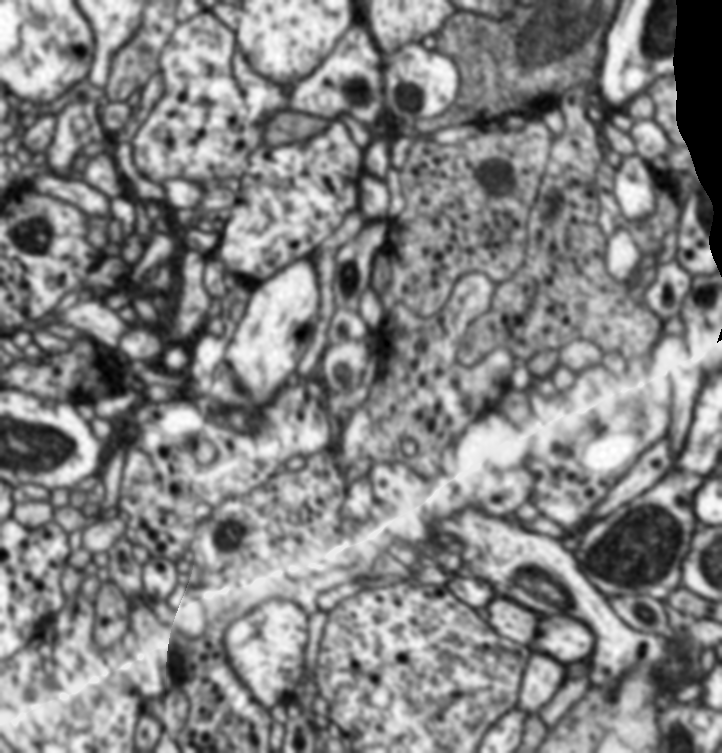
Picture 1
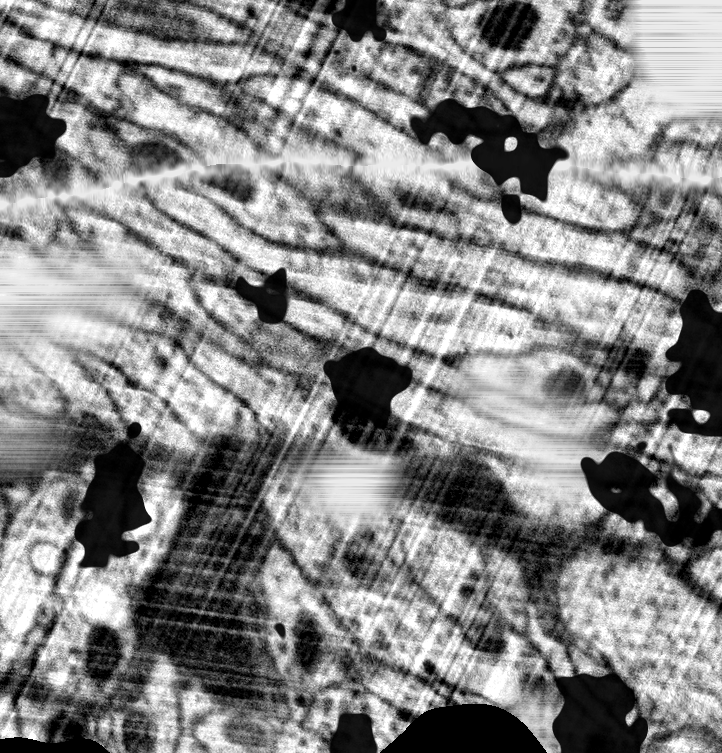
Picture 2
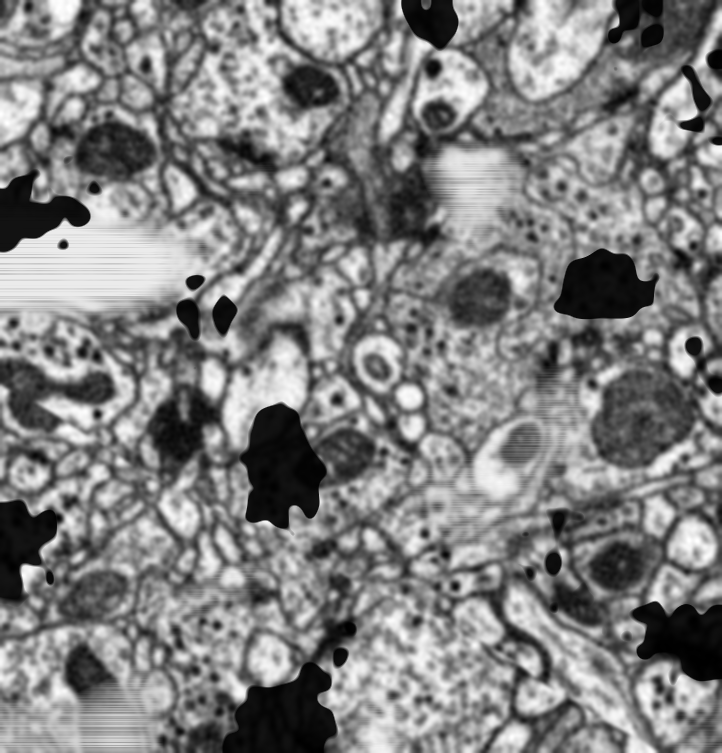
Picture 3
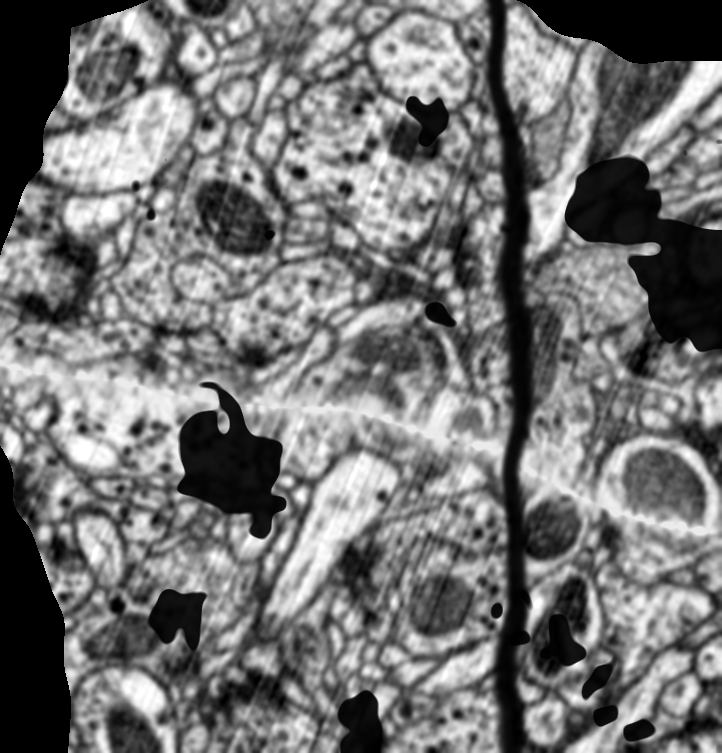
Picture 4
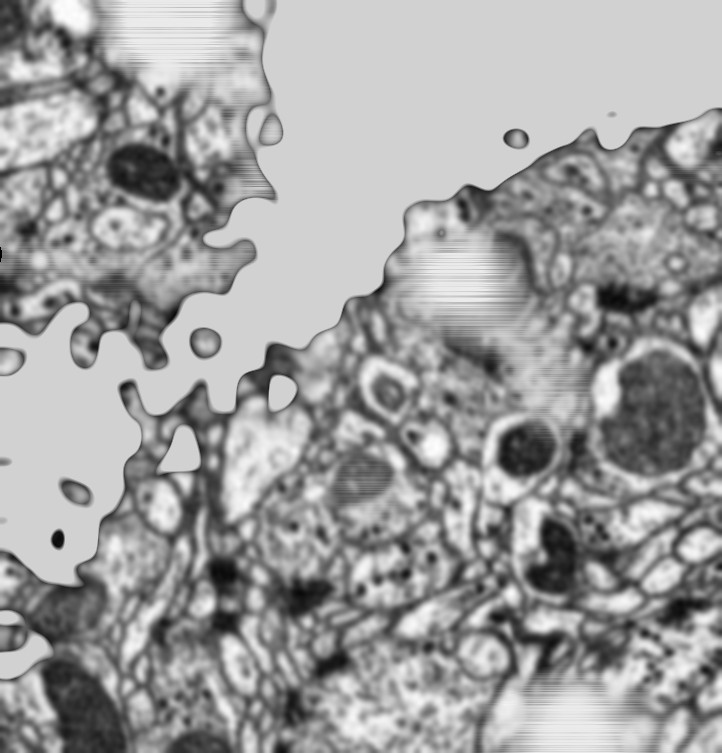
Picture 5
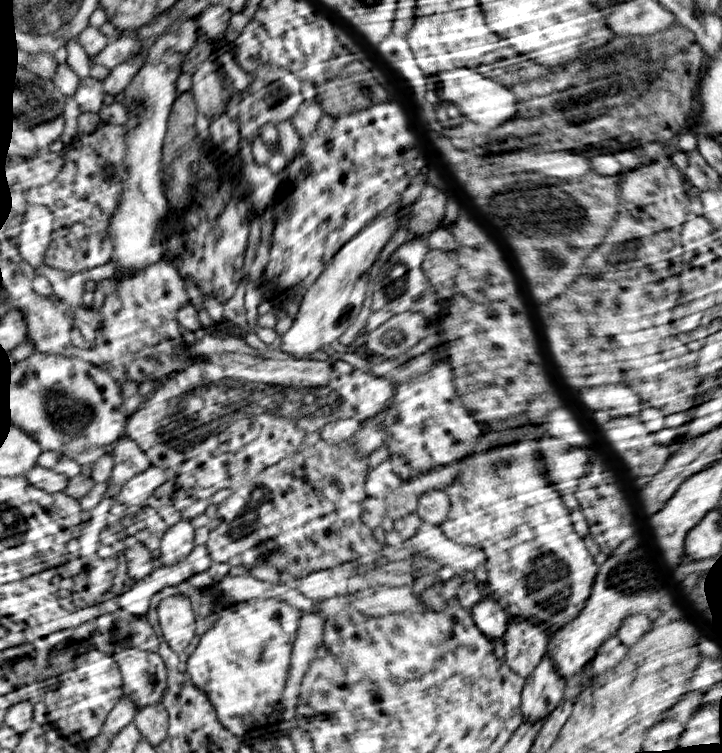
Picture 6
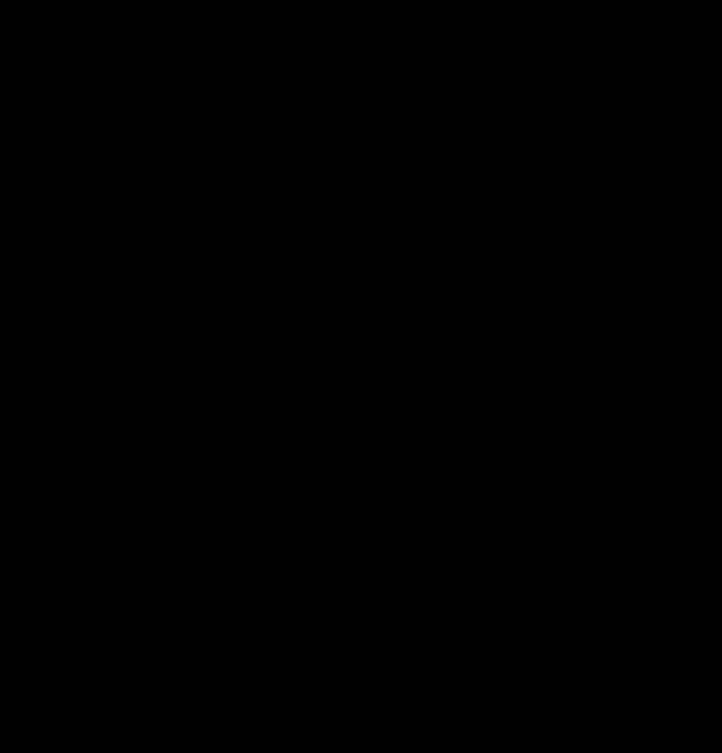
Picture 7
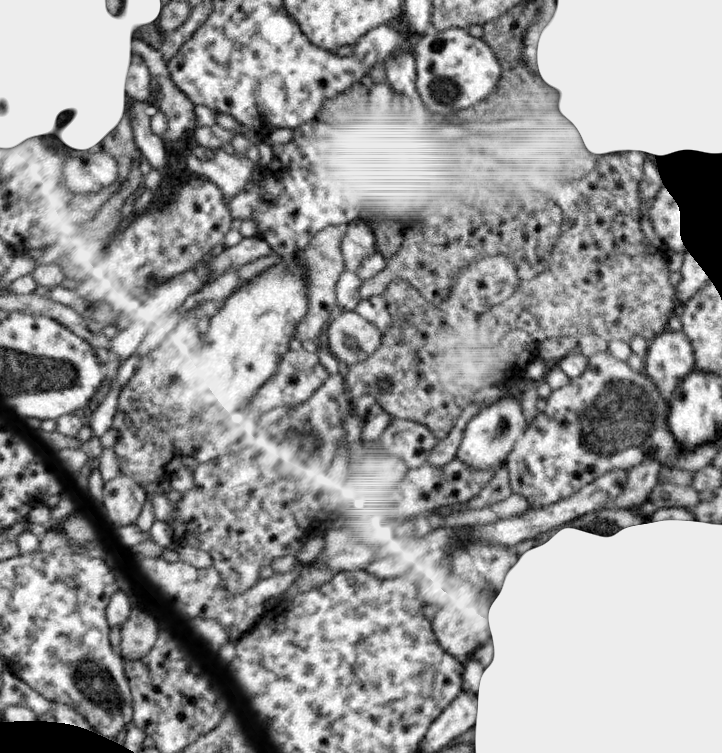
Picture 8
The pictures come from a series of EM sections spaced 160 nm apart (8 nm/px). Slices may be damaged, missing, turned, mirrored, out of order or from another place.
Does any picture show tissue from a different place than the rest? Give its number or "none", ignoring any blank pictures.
2

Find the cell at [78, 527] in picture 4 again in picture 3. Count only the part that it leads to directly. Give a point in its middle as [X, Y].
[30, 474]

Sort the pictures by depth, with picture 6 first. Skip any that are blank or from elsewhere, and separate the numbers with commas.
6, 1, 8, 3, 5, 4

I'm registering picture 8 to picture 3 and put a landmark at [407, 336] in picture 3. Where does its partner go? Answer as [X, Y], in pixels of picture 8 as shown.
[387, 317]

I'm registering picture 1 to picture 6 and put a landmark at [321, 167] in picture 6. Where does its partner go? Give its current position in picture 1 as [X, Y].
[259, 189]

